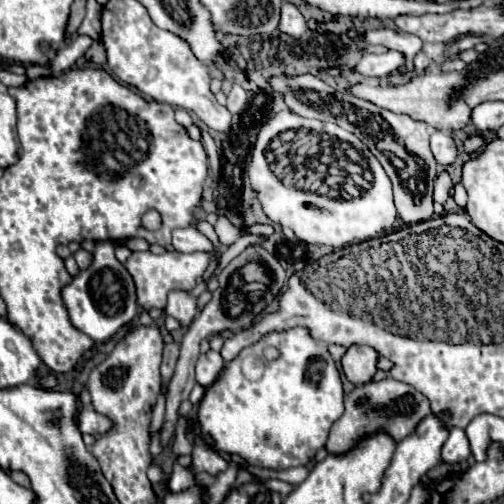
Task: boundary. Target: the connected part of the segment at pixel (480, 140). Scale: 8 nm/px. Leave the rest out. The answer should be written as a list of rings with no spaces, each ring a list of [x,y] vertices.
[[[473,133],[473,135],[469,135],[469,137],[463,139],[463,151],[465,151],[467,155],[473,155],[473,153],[477,153],[479,149],[483,149],[487,143],[489,143],[487,137],[483,137],[481,133]]]

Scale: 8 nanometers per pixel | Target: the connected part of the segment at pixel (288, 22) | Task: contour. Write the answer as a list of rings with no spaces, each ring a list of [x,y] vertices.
[[[283,3],[281,7],[281,23],[279,23],[279,29],[295,39],[299,39],[305,29],[307,29],[307,23],[305,23],[305,17],[301,15],[301,11],[293,5],[293,3]]]

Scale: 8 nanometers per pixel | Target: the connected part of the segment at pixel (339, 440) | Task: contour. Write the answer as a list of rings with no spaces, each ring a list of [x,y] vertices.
[[[389,377],[383,381],[359,385],[345,397],[345,413],[331,427],[325,449],[331,455],[345,455],[361,439],[367,439],[377,433],[387,433],[393,441],[399,443],[401,439],[409,437],[429,413],[431,413],[429,399],[407,383]]]

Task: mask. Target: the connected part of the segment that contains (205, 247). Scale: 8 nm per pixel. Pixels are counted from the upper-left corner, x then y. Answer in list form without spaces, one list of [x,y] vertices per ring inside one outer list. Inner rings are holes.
[[[195,227],[175,229],[173,231],[173,247],[181,253],[197,253],[197,251],[211,253],[213,251],[213,243]]]

